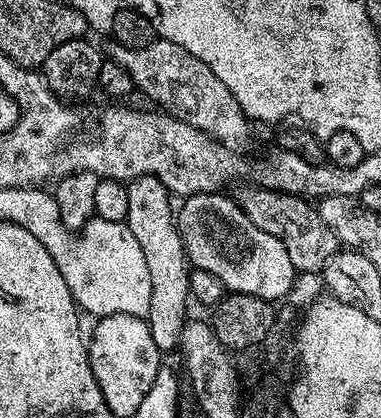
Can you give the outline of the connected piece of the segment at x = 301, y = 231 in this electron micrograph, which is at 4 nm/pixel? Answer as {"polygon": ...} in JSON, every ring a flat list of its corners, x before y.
{"polygon":[[253,186,246,188,236,196,241,204,244,214,260,230,280,238,288,250,288,258,292,258,292,266,295,273,314,272,321,273,328,261,340,251,340,245,336,234,320,218,317,207,311,201,301,196,290,196,286,192,276,192,272,188]]}

